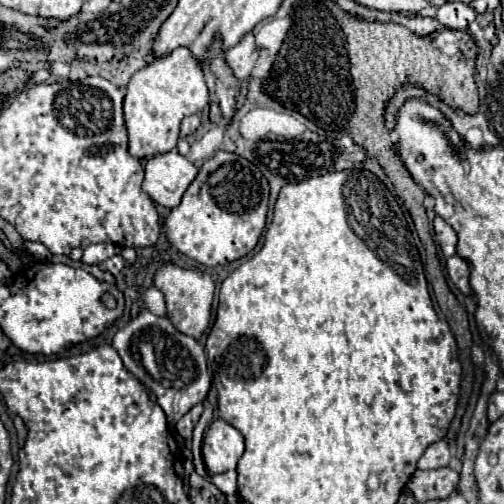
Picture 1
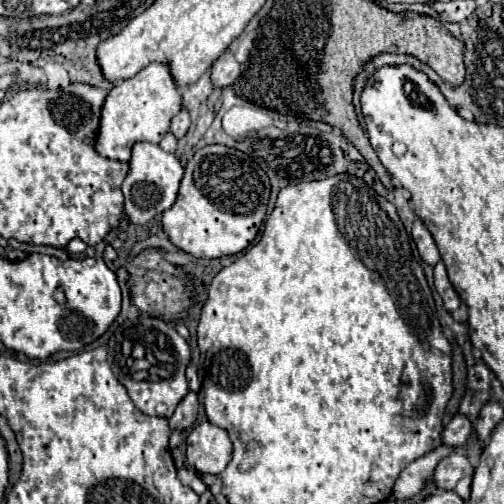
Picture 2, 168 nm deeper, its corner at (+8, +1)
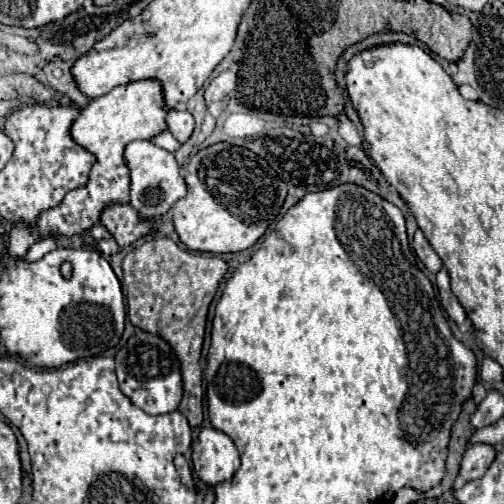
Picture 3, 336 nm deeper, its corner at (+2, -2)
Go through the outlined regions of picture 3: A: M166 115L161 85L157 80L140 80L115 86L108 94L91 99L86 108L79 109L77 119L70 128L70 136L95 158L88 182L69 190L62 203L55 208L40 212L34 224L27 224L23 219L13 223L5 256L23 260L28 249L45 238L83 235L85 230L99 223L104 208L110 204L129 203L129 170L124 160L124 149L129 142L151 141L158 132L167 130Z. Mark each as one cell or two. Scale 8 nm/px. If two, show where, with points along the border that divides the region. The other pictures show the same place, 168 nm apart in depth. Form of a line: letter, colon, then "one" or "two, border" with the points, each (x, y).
A: one

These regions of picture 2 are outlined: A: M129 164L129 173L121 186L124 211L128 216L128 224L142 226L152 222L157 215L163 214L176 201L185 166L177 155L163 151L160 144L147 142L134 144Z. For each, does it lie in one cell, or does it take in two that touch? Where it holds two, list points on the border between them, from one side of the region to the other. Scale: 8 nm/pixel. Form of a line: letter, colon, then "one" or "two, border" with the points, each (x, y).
A: one

